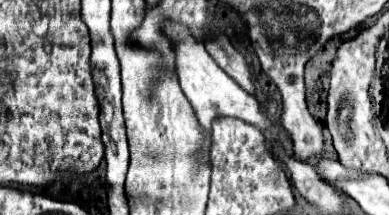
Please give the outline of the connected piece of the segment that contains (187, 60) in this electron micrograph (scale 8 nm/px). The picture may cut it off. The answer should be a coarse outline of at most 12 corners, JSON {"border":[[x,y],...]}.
{"border":[[164,20],[198,122],[234,116],[282,134],[186,24]]}

